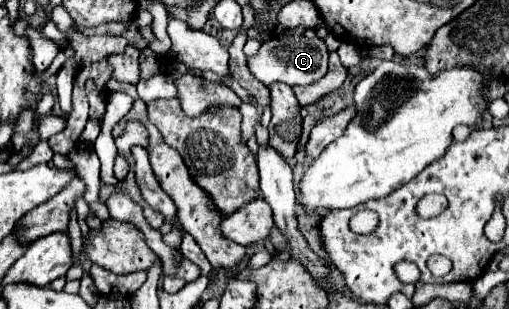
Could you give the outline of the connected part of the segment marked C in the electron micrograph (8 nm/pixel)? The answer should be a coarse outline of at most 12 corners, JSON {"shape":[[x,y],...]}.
{"shape":[[272,37],[248,59],[270,85],[310,85],[326,75],[322,39]]}

